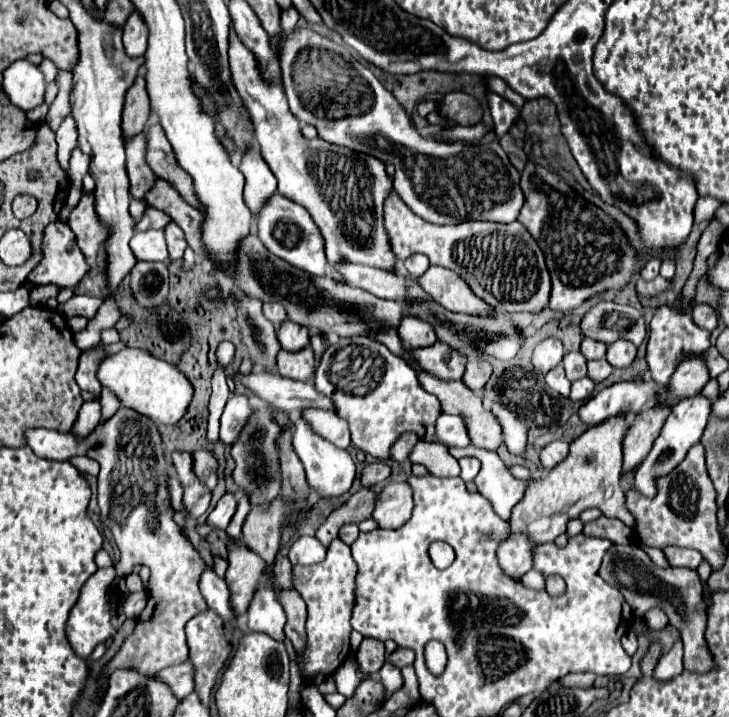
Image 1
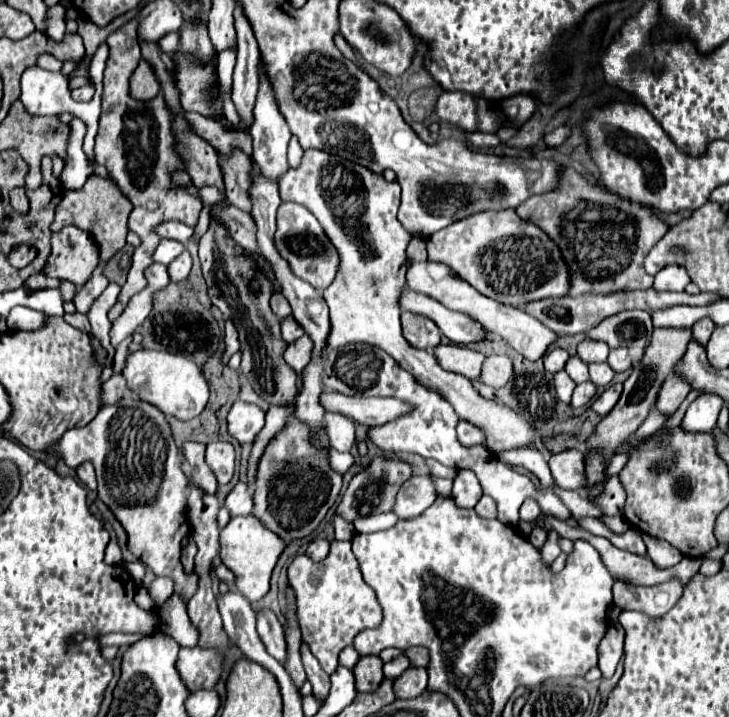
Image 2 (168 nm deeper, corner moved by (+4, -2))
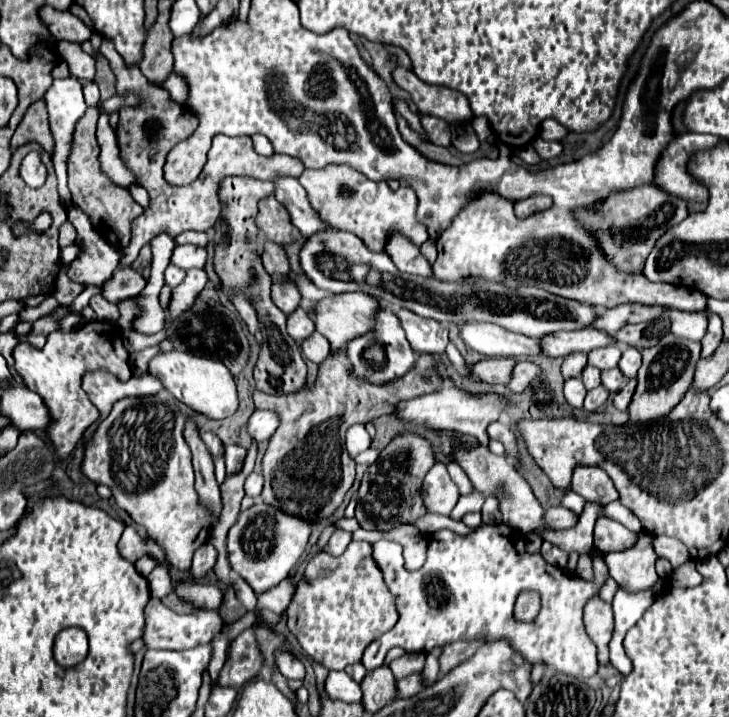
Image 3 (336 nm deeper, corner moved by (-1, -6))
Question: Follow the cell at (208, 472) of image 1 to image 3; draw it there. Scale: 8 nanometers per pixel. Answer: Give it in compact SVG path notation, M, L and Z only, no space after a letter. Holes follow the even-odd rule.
M231 444L231 446L225 446L225 466L227 466L227 474L237 474L243 466L243 460L245 460L245 454L247 450L237 446L237 444Z

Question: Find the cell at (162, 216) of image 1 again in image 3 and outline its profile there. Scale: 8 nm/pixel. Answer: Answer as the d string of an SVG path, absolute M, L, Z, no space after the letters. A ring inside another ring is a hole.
M183 232L175 238L177 244L195 244L195 246L205 246L207 244L207 234L203 232Z

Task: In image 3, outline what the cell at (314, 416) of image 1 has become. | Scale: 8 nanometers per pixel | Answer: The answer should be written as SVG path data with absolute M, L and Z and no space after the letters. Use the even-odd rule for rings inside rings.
M355 424L347 430L347 436L345 436L345 442L347 442L347 452L351 458L355 458L359 452L367 450L369 444L371 444L371 438L365 430L363 424Z

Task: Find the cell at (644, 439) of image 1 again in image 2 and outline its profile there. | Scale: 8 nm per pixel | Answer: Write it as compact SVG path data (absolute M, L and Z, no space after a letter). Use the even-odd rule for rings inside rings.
M674 374L664 382L664 386L658 394L656 406L658 406L658 410L662 410L666 414L674 414L690 392L692 392L692 386L688 384L688 380L682 378L680 374Z

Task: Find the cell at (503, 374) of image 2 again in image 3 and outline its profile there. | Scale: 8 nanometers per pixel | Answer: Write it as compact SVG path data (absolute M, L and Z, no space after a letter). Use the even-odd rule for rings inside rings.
M517 362L515 368L513 368L513 372L511 372L511 378L507 382L507 388L511 392L521 392L521 390L525 390L533 382L533 378L539 372L541 372L539 366L533 364L533 362Z

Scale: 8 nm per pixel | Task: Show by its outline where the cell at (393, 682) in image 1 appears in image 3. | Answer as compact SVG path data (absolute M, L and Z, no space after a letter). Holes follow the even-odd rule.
M409 652L409 654L403 654L401 658L393 660L389 664L389 668L391 668L395 680L401 680L405 676L421 672L423 664L425 664L425 654L423 652Z

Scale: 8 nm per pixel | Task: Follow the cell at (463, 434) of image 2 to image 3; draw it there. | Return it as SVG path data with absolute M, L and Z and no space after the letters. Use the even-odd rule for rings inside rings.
M495 420L487 428L487 436L503 442L503 446L507 446L507 456L509 458L517 458L517 452L519 452L517 450L517 436L515 436L515 432L507 424L503 424L501 420Z

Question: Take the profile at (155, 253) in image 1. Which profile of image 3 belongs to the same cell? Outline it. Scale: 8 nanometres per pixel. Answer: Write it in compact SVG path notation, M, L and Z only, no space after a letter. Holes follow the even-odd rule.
M183 244L183 246L175 246L173 256L171 256L171 264L177 268L203 268L205 266L205 258L207 252L205 248L193 246L193 244Z

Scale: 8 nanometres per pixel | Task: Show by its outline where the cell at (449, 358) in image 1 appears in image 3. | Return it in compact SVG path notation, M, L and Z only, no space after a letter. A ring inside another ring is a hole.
M485 358L471 366L471 372L477 374L483 382L505 384L509 380L509 370L513 370L513 358Z

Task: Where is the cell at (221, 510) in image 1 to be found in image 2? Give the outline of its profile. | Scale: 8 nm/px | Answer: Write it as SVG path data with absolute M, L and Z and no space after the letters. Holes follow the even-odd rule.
M238 482L234 486L234 490L226 496L226 502L224 506L232 512L232 516L238 516L238 514L248 514L254 506L252 502L252 492L248 488L246 482Z

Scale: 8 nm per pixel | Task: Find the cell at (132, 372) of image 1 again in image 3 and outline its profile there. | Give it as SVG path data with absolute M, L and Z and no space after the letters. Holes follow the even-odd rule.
M161 352L149 362L149 374L159 378L163 388L179 402L189 406L193 412L207 418L227 418L237 410L237 390L231 372L217 360L193 356L189 352Z

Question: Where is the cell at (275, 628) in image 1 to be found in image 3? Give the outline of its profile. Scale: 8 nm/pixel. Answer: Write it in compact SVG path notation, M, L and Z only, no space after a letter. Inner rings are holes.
M277 648L275 650L275 662L277 662L277 668L281 670L281 674L285 674L285 678L289 678L289 680L303 680L305 678L303 664L291 652Z

